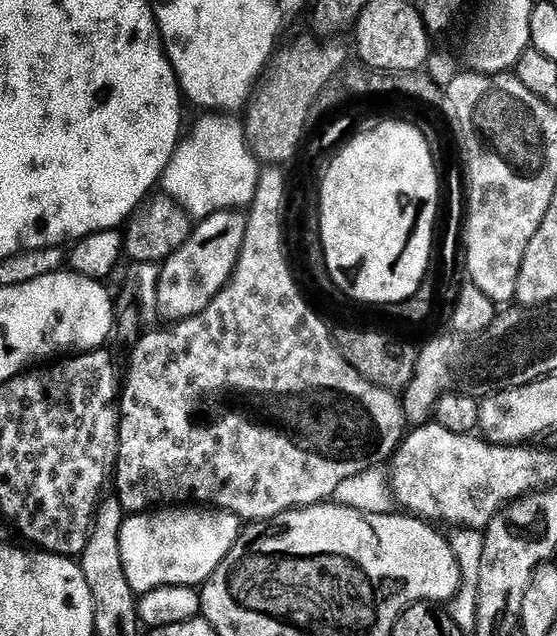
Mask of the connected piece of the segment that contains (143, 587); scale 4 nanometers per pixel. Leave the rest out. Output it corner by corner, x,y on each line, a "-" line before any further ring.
158,509
153,514
134,513
125,520
120,553
128,585
136,596
144,596
158,587
185,587
193,584
193,579
201,580
213,573
220,555
214,552
213,537
202,536
202,526
212,526
214,519
186,510
194,509

